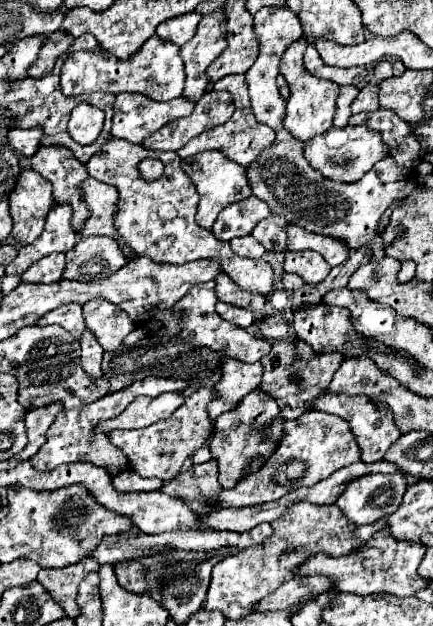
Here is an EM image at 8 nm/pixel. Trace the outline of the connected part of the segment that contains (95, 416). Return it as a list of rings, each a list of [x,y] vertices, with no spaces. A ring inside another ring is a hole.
[[[147,377],[143,381],[135,381],[133,385],[121,389],[121,391],[115,391],[115,393],[109,393],[107,397],[103,399],[97,399],[95,403],[91,405],[83,405],[79,409],[63,409],[53,425],[49,427],[47,431],[47,441],[45,445],[33,455],[31,459],[31,465],[37,469],[37,471],[53,471],[55,467],[63,465],[63,463],[73,463],[73,461],[89,461],[93,463],[95,467],[103,467],[111,477],[123,473],[129,469],[129,463],[127,463],[127,457],[107,439],[107,433],[97,433],[97,425],[99,421],[103,419],[113,419],[117,417],[133,399],[141,397],[141,395],[147,395],[147,397],[157,397],[161,393],[167,393],[167,391],[179,391],[183,393],[187,387],[187,381],[175,381],[175,379],[161,379],[161,377]]]

